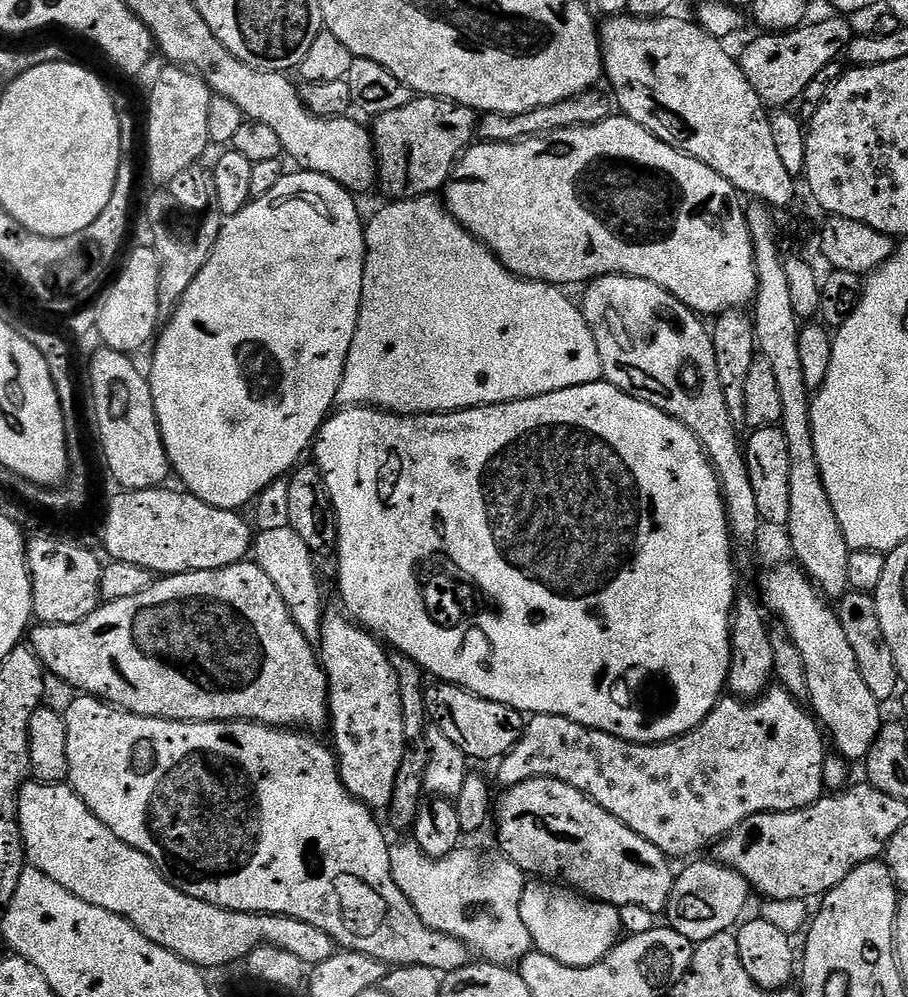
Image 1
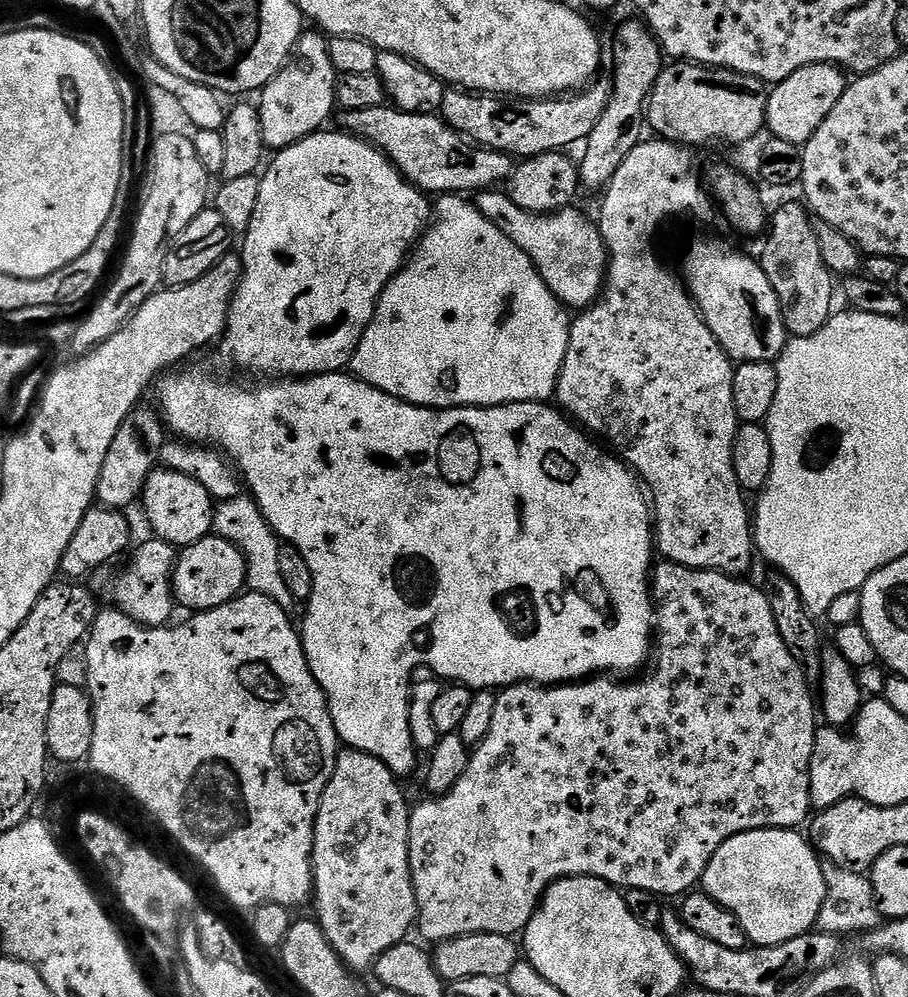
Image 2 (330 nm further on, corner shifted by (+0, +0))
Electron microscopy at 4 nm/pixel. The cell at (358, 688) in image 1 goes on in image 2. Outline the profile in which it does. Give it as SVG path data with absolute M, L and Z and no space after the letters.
M344 750L337 755L336 769L320 799L320 809L316 815L316 829L314 830L314 846L312 847L312 886L314 889L314 905L316 904L314 916L320 925L320 929L326 934L332 949L353 970L371 969L380 955L386 950L390 950L390 946L405 943L409 939L408 931L411 928L413 931L416 924L416 895L410 874L410 850L408 849L410 842L410 826L408 825L410 803L408 804L407 798L404 797L400 784L401 781L398 777L378 758L374 758L365 752Z

